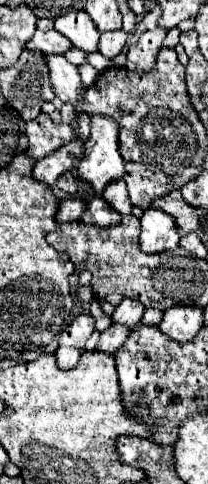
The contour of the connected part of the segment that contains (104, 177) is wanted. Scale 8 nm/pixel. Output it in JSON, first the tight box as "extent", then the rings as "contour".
{"extent":[76,116,124,196],"contour":[[[92,116],[92,132],[76,174],[92,186],[96,196],[102,196],[104,186],[122,178],[124,160],[118,152],[118,124],[112,118]]]}

